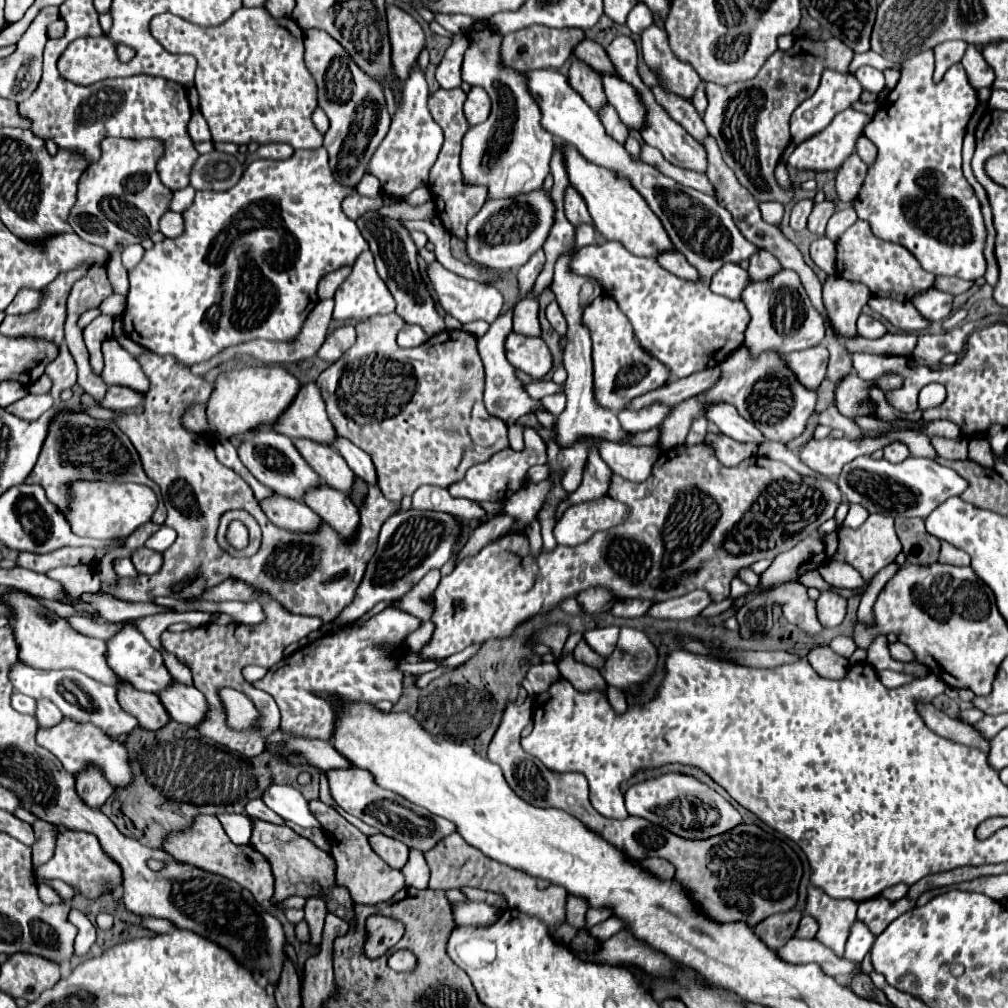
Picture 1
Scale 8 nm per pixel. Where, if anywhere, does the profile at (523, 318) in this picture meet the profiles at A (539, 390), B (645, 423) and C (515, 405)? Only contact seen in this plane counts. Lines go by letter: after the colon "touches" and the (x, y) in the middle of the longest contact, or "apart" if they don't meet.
A: apart
B: apart
C: touches (512, 320)

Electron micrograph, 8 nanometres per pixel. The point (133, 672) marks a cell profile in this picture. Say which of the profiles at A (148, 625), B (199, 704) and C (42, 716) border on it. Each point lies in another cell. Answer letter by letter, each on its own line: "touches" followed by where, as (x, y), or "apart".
A: touches (145, 637)
B: touches (166, 686)
C: apart

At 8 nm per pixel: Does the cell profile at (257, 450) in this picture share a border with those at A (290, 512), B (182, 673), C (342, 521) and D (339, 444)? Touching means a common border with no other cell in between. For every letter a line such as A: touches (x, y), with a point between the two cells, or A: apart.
A: touches (287, 497)
B: apart
C: touches (311, 489)
D: apart

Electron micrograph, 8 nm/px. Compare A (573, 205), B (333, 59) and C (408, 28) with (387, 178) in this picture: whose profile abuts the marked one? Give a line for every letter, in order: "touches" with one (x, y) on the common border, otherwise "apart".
A: apart
B: touches (379, 144)
C: touches (409, 73)

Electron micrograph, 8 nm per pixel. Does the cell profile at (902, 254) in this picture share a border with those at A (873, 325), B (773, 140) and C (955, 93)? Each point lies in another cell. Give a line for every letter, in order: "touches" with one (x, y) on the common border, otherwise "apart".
A: apart
B: apart
C: touches (899, 244)

